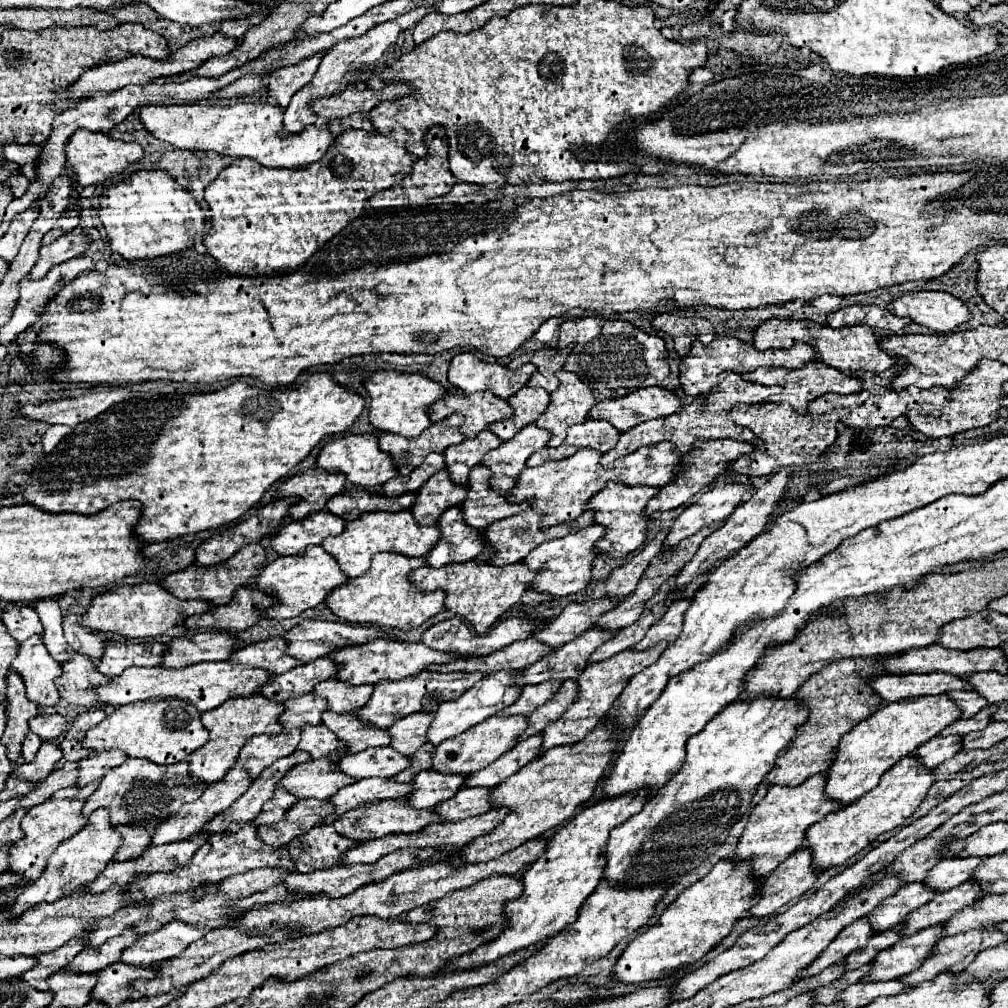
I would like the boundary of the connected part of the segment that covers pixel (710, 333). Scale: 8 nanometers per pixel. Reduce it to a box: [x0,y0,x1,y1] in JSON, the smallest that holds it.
[653,313,715,359]

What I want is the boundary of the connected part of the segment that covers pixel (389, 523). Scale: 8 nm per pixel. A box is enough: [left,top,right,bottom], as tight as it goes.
[323,511,439,579]

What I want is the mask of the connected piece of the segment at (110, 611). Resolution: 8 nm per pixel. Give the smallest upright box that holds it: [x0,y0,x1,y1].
[83,583,211,637]

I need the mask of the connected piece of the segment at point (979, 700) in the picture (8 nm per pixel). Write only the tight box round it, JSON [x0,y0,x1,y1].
[945,691,987,719]

